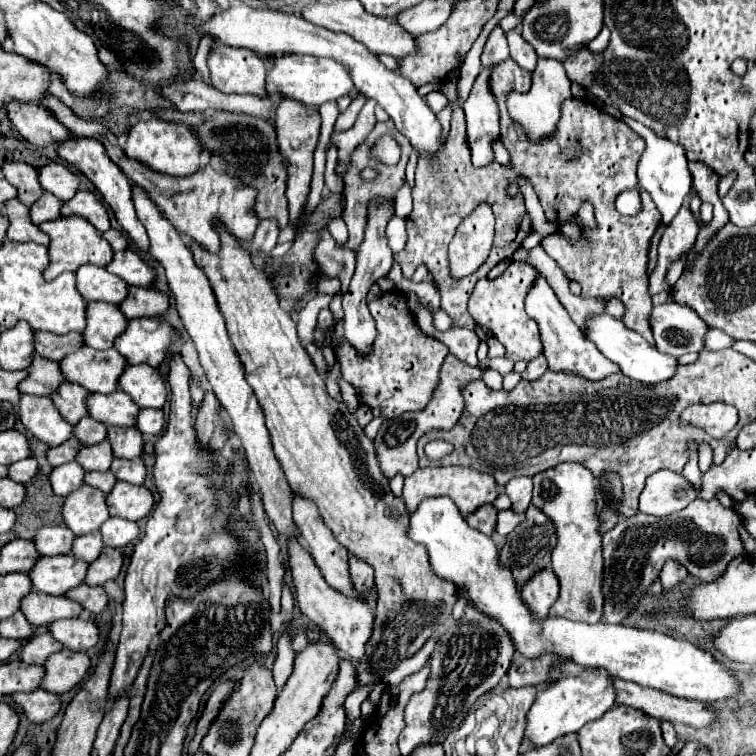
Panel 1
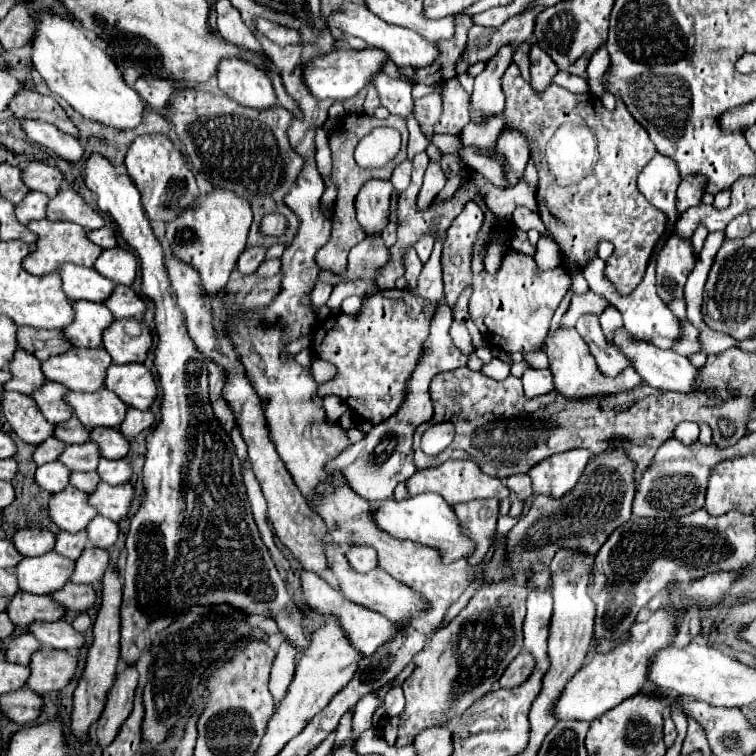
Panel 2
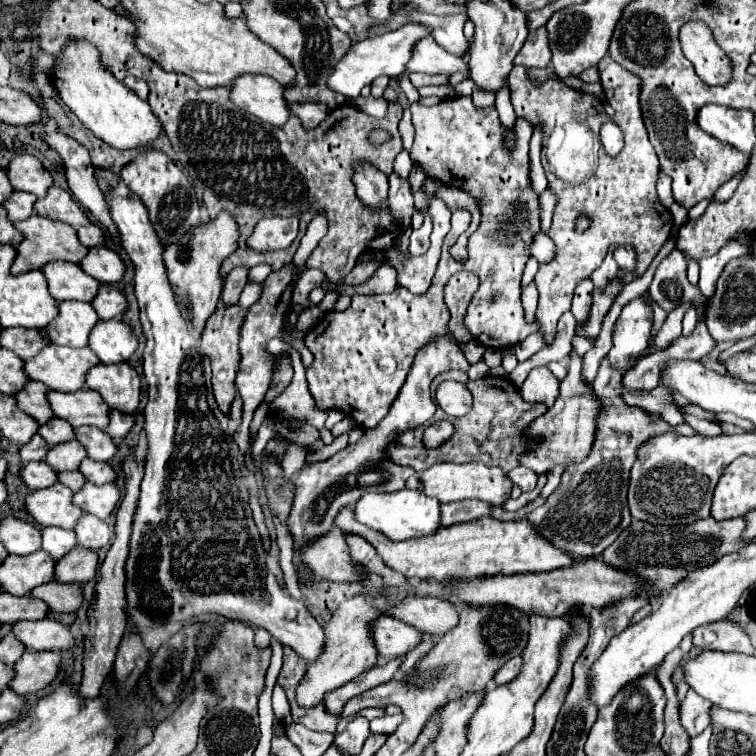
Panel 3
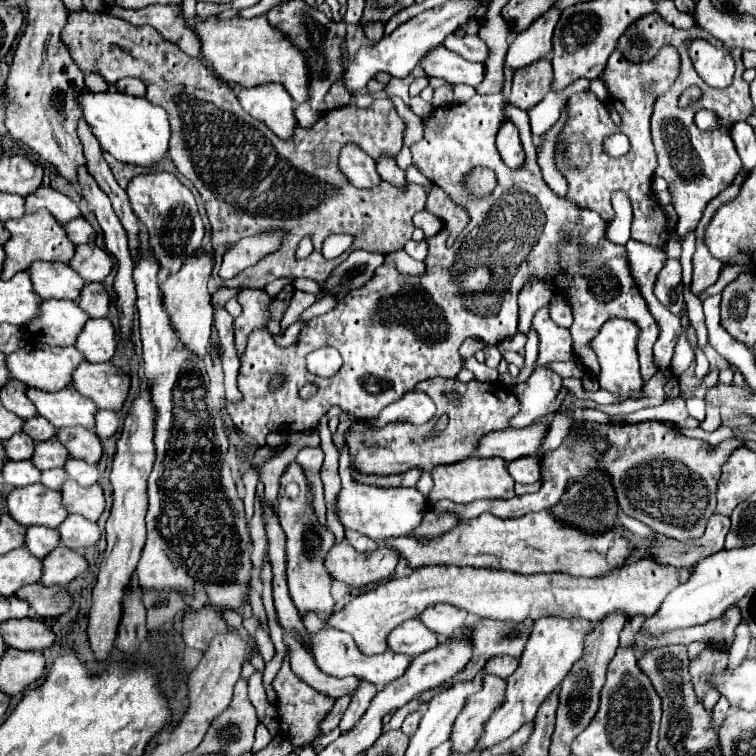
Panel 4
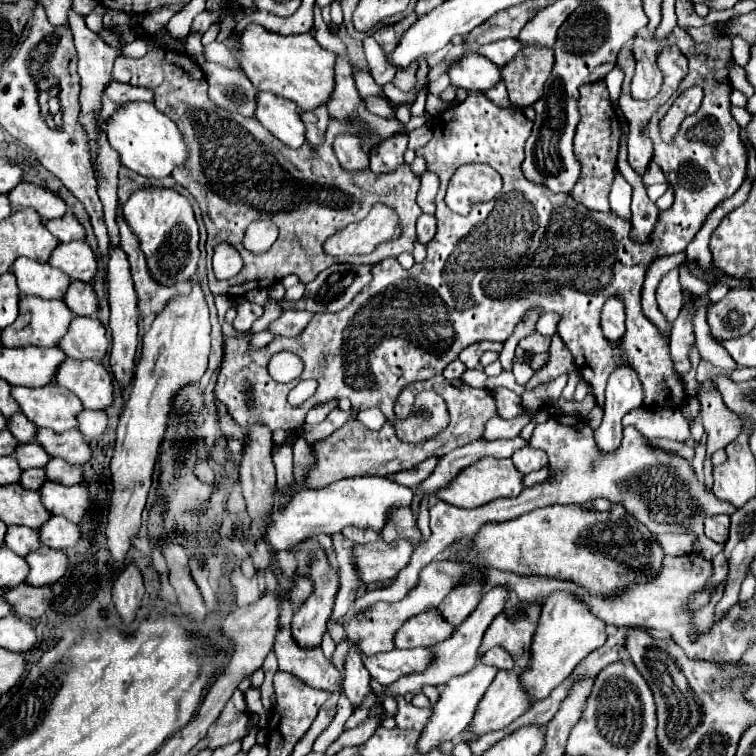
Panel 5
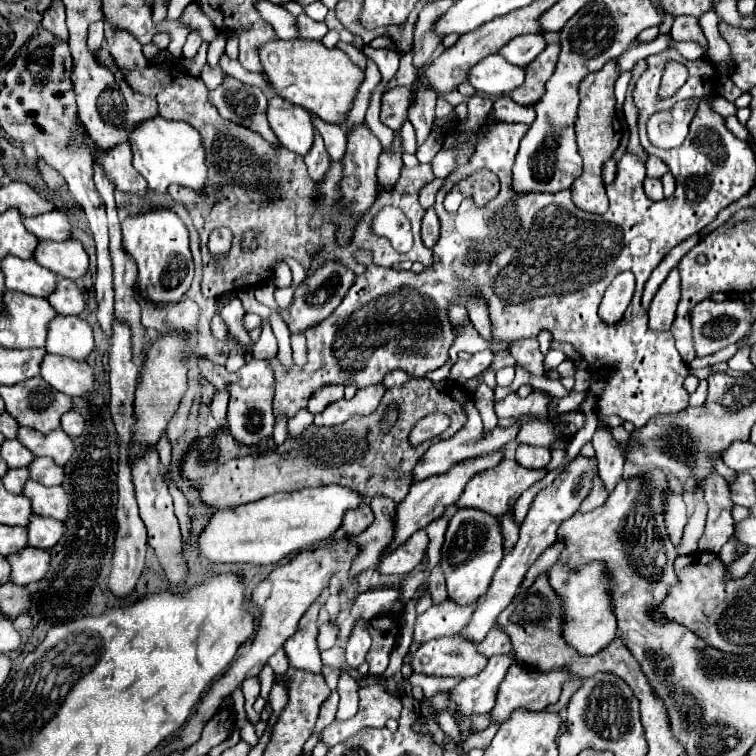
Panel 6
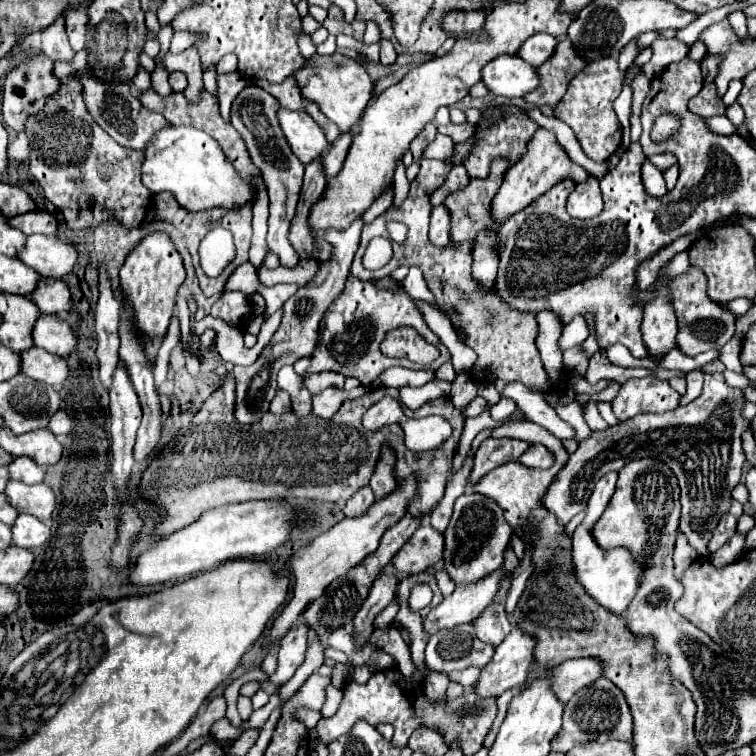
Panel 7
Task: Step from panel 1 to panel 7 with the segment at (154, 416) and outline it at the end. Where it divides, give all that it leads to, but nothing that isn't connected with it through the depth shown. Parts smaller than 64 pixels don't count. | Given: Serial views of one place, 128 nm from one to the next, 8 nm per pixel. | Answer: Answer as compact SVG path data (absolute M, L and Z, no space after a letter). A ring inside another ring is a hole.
M58 410L56 414L52 414L52 420L48 422L48 430L52 430L54 436L66 436L70 428L72 428L72 422L64 410Z

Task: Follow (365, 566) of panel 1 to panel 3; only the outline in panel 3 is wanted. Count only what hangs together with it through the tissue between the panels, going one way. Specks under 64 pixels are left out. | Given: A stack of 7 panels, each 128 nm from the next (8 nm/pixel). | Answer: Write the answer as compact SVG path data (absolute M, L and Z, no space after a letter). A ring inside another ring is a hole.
M356 534L346 536L346 542L348 542L348 548L350 548L350 556L358 564L366 566L376 556L376 550L372 548L372 544L368 544L368 540L364 540L362 536L356 536Z

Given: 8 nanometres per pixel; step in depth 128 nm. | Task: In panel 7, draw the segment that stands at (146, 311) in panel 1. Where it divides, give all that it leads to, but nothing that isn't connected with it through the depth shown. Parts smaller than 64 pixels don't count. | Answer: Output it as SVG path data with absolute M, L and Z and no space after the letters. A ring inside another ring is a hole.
M42 278L30 300L42 314L64 314L70 310L68 286L58 278Z

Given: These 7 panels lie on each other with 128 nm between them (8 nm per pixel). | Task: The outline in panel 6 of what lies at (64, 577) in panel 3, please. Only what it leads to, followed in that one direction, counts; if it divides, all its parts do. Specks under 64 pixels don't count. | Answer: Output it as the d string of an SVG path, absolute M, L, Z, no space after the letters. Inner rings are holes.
M24 548L16 554L6 556L6 560L12 568L10 582L24 586L30 582L38 582L48 572L50 554L46 550L40 550L40 548Z

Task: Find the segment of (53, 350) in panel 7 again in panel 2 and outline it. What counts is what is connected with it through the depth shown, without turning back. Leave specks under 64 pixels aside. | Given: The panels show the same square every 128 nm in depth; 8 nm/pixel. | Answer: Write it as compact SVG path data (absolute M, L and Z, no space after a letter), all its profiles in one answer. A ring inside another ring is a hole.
M114 320L102 336L102 348L112 360L146 360L150 344L150 328L136 320Z

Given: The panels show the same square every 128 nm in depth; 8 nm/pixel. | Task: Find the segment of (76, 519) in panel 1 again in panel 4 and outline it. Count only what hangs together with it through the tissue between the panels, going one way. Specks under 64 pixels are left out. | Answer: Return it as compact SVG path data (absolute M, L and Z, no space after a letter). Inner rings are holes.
M30 484L24 488L14 488L8 498L8 514L22 526L46 526L58 528L58 524L68 516L60 502L60 492L48 490L42 484Z

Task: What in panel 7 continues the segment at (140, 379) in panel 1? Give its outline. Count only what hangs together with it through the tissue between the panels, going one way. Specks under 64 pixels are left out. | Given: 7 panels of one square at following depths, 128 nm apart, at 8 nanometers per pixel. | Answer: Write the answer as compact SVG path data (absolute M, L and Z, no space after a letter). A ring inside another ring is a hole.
M28 348L20 354L22 358L22 374L34 378L34 380L40 380L44 384L50 384L50 386L56 386L60 388L62 382L66 380L68 376L68 364L64 358L60 356L54 356L54 354L48 354L46 350L42 348Z

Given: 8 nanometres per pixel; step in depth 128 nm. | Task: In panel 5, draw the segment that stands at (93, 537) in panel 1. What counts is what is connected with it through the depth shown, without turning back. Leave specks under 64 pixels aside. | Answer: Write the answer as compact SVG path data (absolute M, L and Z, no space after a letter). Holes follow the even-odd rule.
M8 526L4 544L18 556L26 556L28 552L40 548L38 530L32 530L28 526Z

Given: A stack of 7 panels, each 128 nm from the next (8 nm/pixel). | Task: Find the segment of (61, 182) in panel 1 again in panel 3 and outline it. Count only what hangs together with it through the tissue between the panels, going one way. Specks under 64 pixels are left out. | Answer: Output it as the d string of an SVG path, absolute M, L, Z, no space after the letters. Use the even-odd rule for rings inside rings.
M20 154L12 158L10 164L6 166L6 172L14 190L30 192L38 198L42 198L46 190L52 186L50 172L42 166L42 162L36 156Z

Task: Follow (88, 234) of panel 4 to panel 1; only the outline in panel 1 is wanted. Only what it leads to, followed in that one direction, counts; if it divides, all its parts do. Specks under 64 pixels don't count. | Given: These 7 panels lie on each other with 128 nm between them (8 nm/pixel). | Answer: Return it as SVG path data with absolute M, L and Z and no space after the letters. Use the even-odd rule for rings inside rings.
M110 228L108 232L102 232L102 236L110 242L110 246L112 246L112 250L114 252L118 252L118 250L124 250L126 248L126 236L120 232L120 230L114 230L114 228Z

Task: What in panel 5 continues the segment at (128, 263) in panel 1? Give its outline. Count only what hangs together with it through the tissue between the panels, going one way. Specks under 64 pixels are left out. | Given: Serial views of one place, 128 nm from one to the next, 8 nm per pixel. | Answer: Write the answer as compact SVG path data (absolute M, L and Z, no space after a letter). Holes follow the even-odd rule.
M84 240L58 244L56 252L52 252L52 260L48 260L48 264L64 270L72 280L90 282L92 276L96 274L96 256Z

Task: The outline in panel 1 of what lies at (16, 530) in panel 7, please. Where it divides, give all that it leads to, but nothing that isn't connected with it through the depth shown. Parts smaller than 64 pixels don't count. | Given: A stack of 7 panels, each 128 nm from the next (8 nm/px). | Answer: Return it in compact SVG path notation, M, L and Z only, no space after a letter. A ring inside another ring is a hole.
M108 518L108 524L104 524L100 532L102 532L104 546L122 548L140 536L140 526L138 522L130 522L124 518Z

